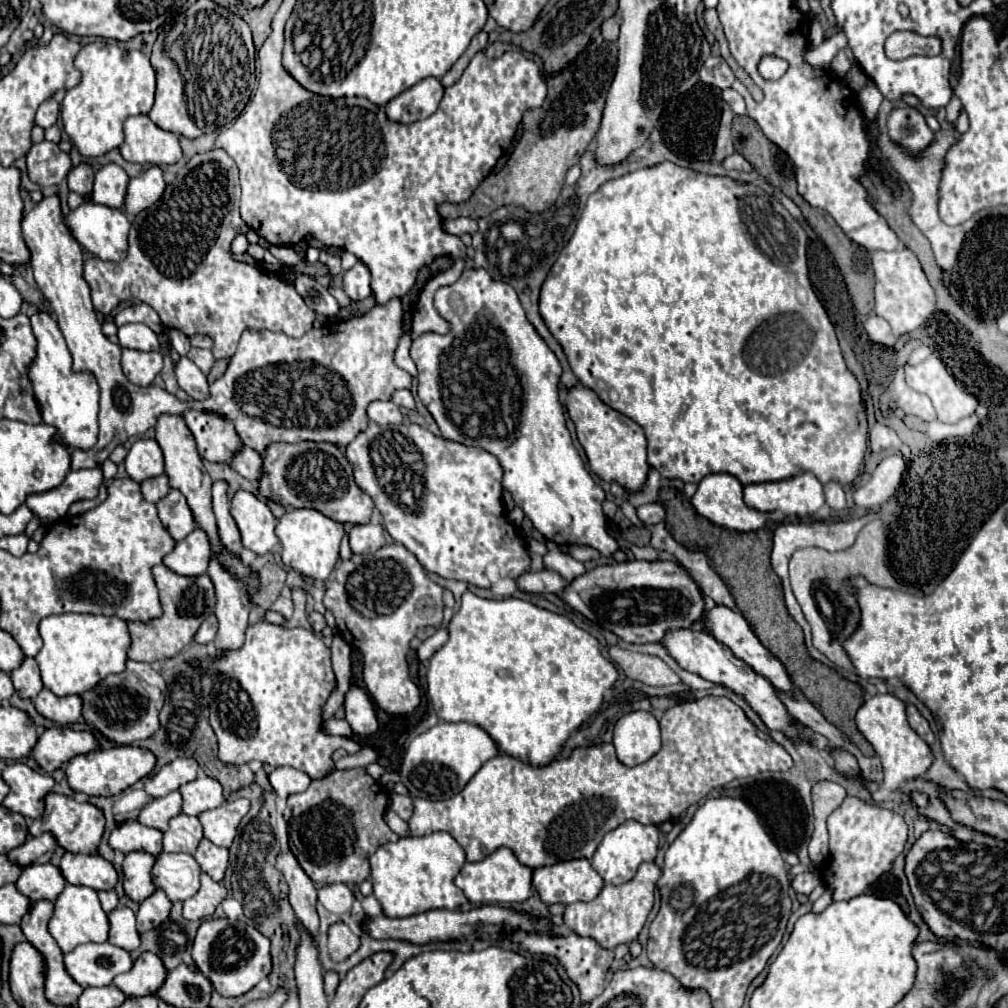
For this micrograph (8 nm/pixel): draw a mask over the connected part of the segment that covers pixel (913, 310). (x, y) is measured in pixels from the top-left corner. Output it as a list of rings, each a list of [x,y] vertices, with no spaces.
[[[898,248],[892,252],[878,250],[878,252],[872,252],[870,258],[874,276],[876,276],[876,286],[874,286],[876,310],[874,312],[882,316],[892,326],[894,336],[900,338],[902,334],[916,330],[920,324],[924,324],[932,316],[936,306],[934,290],[928,284],[928,278],[920,268],[918,258],[908,248]]]

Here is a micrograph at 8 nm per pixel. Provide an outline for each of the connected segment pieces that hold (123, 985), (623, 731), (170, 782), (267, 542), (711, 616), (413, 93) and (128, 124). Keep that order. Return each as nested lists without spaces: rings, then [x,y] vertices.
[[[142,952],[134,960],[134,968],[130,972],[124,972],[122,976],[114,978],[114,986],[124,992],[126,996],[150,996],[156,994],[156,990],[166,980],[166,968],[158,956],[152,952]]]
[[[630,712],[614,726],[614,748],[626,766],[638,766],[660,750],[660,726],[650,712]]]
[[[176,758],[174,762],[162,766],[156,774],[148,776],[144,782],[144,790],[152,798],[166,796],[172,790],[178,790],[182,784],[192,782],[198,776],[198,770],[200,770],[200,766],[196,760]]]
[[[238,490],[230,502],[230,514],[240,528],[244,548],[256,552],[258,556],[264,556],[274,546],[278,546],[280,540],[274,532],[276,518],[264,500],[256,498],[250,492]]]
[[[714,606],[710,612],[704,612],[702,616],[704,624],[706,624],[706,630],[718,640],[722,642],[724,646],[728,646],[736,658],[744,660],[750,668],[754,668],[754,672],[758,672],[760,676],[764,676],[774,688],[778,690],[784,690],[784,692],[792,692],[792,682],[790,682],[790,676],[786,674],[786,668],[782,666],[782,662],[768,650],[760,644],[760,640],[756,638],[756,634],[752,632],[752,628],[748,626],[748,622],[744,620],[744,616],[736,610],[730,610],[726,606]]]
[[[424,78],[412,88],[404,90],[396,98],[392,98],[384,110],[390,120],[402,122],[402,124],[412,124],[416,120],[424,120],[432,116],[438,110],[438,104],[442,100],[444,88],[440,80],[436,78]]]
[[[130,116],[124,122],[124,134],[126,134],[126,138],[124,138],[122,146],[120,146],[120,152],[128,162],[152,164],[152,166],[168,166],[168,164],[176,164],[182,158],[182,148],[180,148],[178,136],[158,128],[148,116]]]

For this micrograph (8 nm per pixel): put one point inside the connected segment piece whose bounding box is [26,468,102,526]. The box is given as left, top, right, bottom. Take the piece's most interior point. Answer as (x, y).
(48, 506)

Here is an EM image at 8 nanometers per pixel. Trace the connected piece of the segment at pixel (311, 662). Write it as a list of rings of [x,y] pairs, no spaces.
[[[258,622],[248,626],[246,642],[240,650],[228,652],[214,660],[212,668],[204,668],[200,662],[192,662],[192,666],[202,668],[202,696],[208,704],[210,724],[218,736],[218,758],[222,762],[248,764],[258,760],[262,764],[270,764],[272,768],[292,766],[316,780],[334,770],[334,750],[344,748],[348,754],[360,750],[356,740],[330,736],[322,728],[322,708],[336,688],[336,678],[330,664],[330,648],[312,630],[282,628],[270,622]]]

